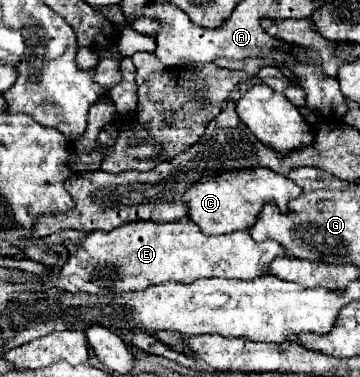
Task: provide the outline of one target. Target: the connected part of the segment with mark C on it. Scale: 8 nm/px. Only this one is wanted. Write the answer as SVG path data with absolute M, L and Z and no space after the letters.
M252 168L244 172L222 172L218 176L204 176L200 184L192 184L188 192L184 192L184 204L188 204L190 220L200 226L204 234L226 234L234 230L248 230L264 204L276 204L282 212L286 212L288 200L296 198L302 190L292 184L280 172L268 172L268 168Z

